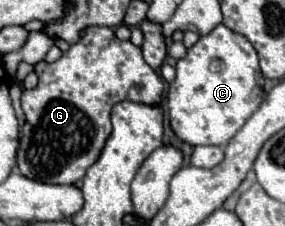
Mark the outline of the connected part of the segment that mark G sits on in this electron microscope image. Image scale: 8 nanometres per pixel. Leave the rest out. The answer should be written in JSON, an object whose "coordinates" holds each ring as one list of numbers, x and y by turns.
{"coordinates":[[89,27,85,37,71,45,55,63,39,61,35,65,39,85,33,91,23,91,21,105,25,111,25,125,21,129,21,145,17,151,17,167,21,175,41,181,41,183,59,183,69,185,85,177,87,169,97,161,101,149,111,135,109,113,111,107,119,101,137,101,137,103,159,103,163,93,163,81,144,61,141,47,135,47,131,41,121,41,115,37,109,27]]}

